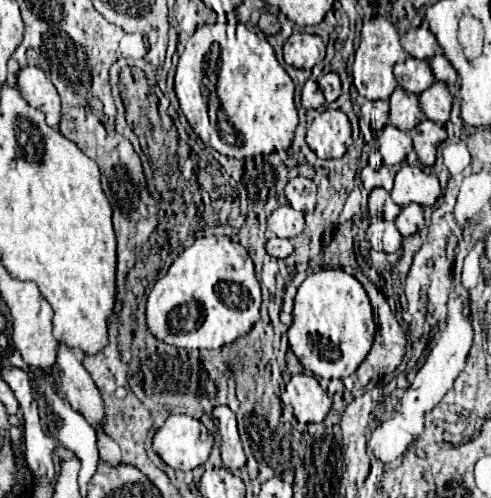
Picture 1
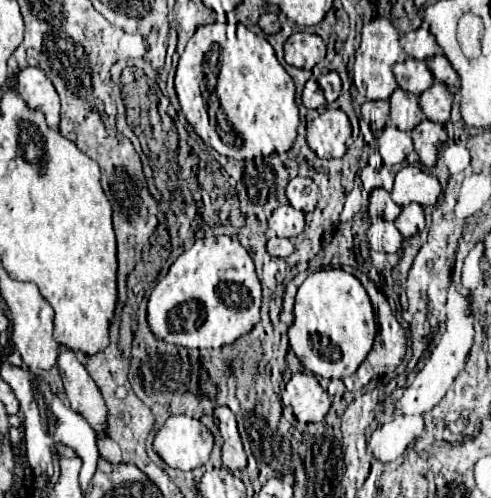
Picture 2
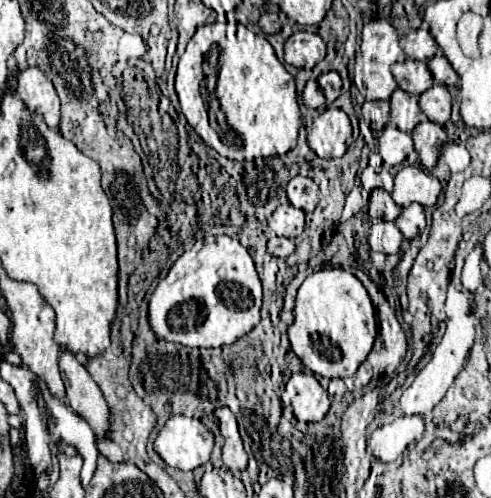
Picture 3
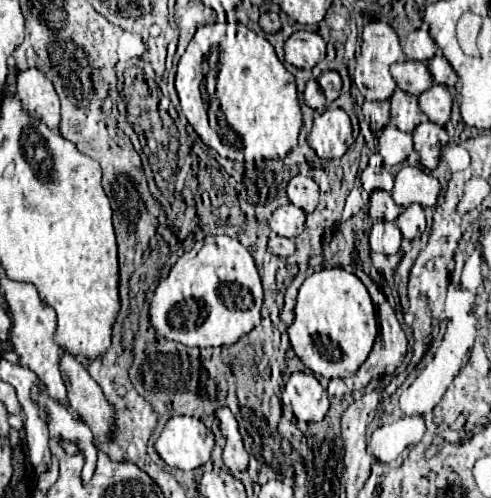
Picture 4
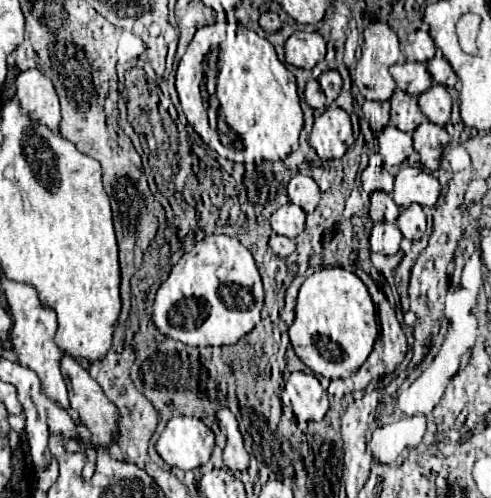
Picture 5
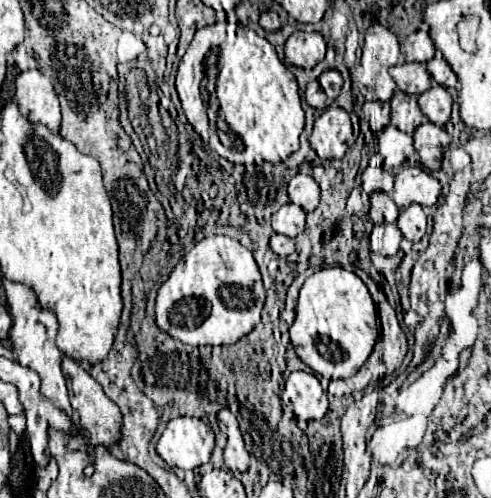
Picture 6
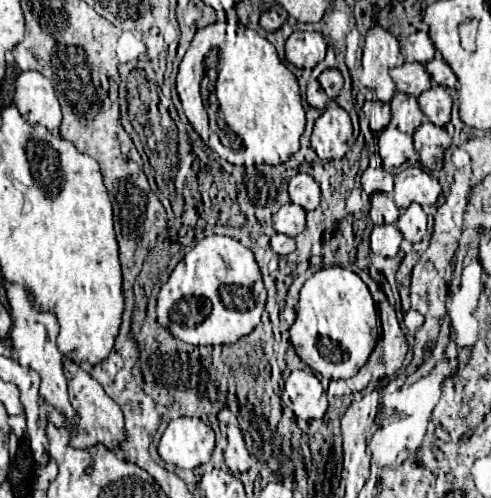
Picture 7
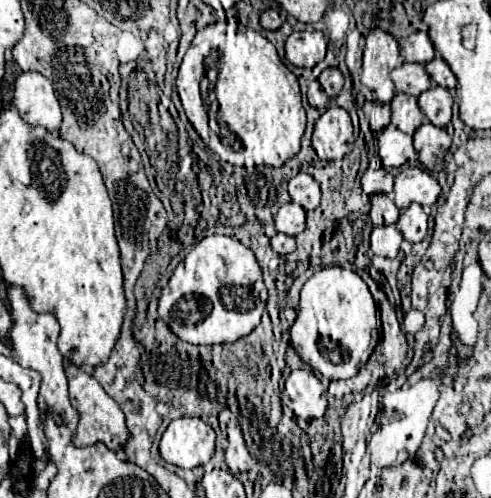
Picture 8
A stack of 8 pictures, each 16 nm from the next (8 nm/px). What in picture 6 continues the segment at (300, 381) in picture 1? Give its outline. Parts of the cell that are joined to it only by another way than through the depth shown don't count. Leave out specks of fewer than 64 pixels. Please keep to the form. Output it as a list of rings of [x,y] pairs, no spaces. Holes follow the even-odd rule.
[[[292,372],[285,382],[285,388],[280,394],[283,405],[290,407],[298,420],[322,420],[328,410],[328,398],[318,378],[310,372]]]

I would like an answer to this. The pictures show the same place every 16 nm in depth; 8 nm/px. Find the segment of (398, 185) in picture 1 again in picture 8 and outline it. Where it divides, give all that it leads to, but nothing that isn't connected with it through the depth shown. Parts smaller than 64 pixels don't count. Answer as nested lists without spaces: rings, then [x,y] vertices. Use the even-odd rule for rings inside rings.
[[[406,168],[394,178],[394,202],[398,208],[408,208],[412,202],[432,206],[438,196],[438,180],[424,168]]]

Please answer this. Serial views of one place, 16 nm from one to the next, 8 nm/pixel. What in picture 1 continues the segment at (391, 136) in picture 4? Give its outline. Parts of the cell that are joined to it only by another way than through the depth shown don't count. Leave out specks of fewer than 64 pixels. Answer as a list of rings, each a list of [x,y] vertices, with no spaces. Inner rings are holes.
[[[384,126],[378,134],[378,150],[384,158],[384,164],[394,166],[406,160],[408,152],[412,152],[412,140],[406,132],[398,130],[396,126]]]

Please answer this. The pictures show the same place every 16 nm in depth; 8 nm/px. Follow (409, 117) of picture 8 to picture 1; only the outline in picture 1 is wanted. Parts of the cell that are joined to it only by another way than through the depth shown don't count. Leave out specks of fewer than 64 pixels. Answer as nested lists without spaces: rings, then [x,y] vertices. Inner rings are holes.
[[[396,88],[390,96],[390,124],[408,132],[422,118],[422,110],[418,106],[418,96],[408,94],[404,88]]]

